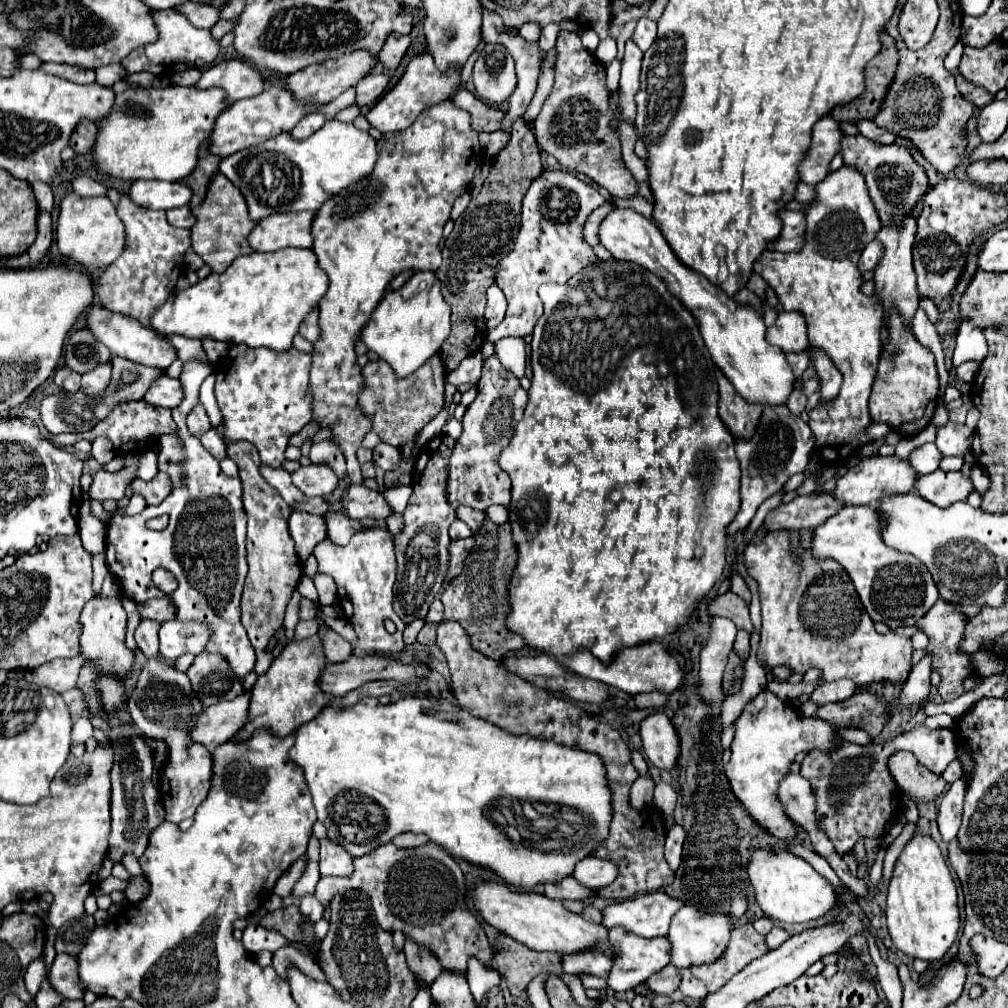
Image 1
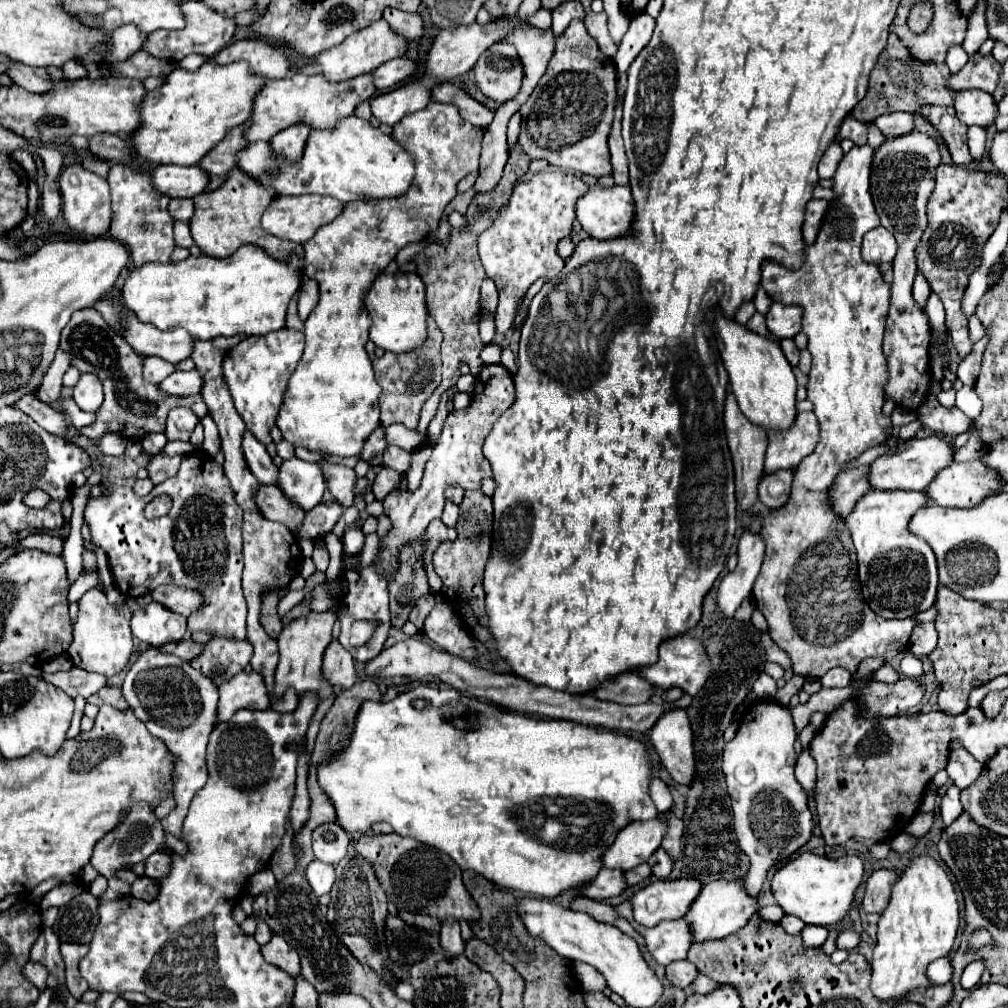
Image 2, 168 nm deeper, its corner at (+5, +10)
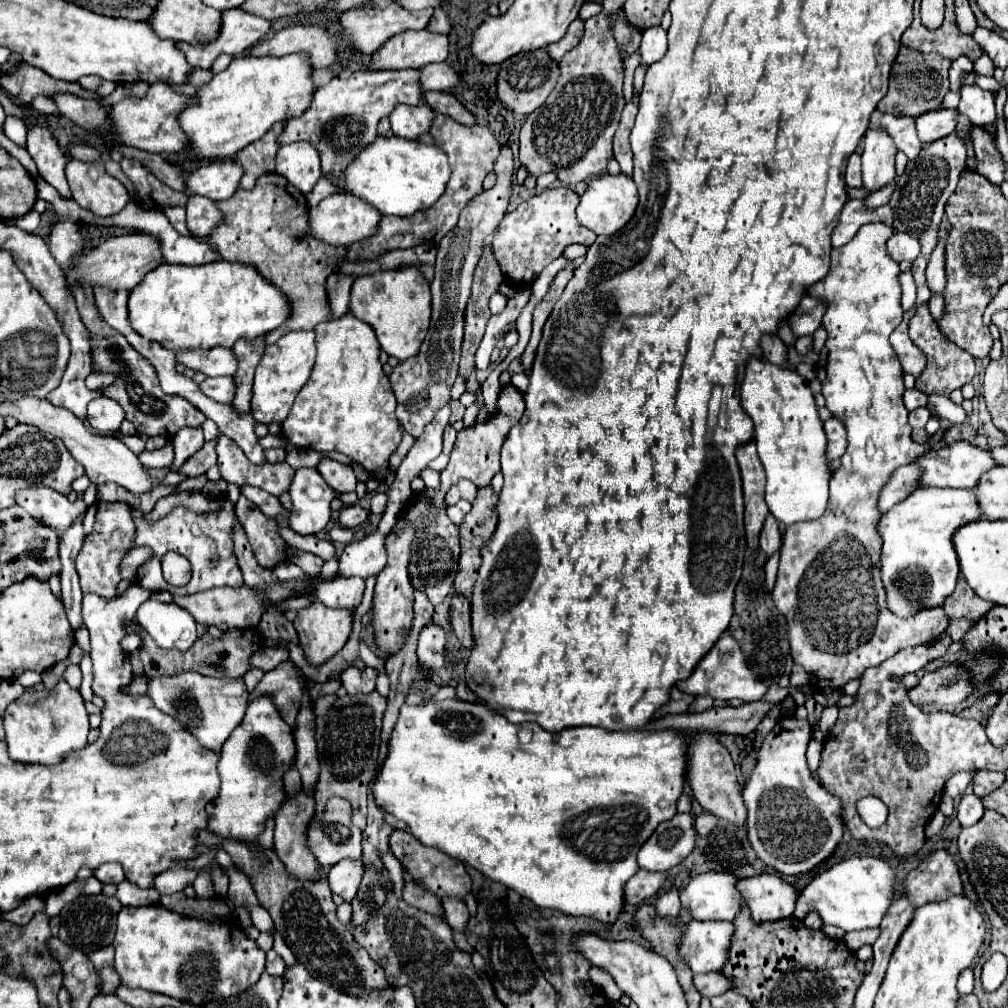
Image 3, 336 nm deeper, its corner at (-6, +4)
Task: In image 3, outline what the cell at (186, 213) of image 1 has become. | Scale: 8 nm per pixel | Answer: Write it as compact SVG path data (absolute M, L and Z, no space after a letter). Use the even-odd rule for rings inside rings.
M189 196L187 200L187 228L191 236L207 240L209 234L223 222L221 210L217 204L203 196Z

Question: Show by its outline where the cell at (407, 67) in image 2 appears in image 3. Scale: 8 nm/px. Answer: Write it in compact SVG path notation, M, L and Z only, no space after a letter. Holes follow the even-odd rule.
M445 62L439 64L429 64L421 68L421 88L423 90L443 90L449 92L459 84L459 72L451 68Z

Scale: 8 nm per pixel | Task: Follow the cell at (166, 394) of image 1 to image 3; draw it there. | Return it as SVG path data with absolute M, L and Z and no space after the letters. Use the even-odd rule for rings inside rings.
M217 376L217 378L207 378L207 380L201 384L201 392L203 392L205 396L217 400L217 402L233 404L237 386L235 386L233 376Z

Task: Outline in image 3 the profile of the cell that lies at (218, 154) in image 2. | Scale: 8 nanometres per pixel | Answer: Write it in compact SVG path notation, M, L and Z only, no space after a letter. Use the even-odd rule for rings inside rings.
M277 122L273 126L273 130L269 130L269 134L265 134L265 138L245 146L235 156L235 160L245 168L245 176L241 178L241 188L249 190L255 186L259 176L275 172L275 154L279 150L279 134L283 128L285 128L285 124Z

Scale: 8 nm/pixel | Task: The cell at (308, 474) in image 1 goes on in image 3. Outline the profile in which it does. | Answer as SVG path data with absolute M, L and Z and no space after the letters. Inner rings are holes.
M299 468L289 494L293 500L289 528L301 536L321 532L331 518L329 504L335 492L327 486L317 468Z

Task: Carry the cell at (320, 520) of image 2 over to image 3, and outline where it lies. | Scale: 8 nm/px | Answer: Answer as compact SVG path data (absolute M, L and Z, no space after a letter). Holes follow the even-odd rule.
M353 504L353 506L347 506L341 510L339 514L339 522L343 528L355 528L359 524L363 524L369 516L369 510L365 510L361 504Z

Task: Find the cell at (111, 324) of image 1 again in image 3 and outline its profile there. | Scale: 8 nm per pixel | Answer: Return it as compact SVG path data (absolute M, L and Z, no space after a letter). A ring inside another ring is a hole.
M225 348L187 350L185 354L177 354L177 362L183 362L195 372L203 372L205 376L235 376L237 372L237 358L233 350Z

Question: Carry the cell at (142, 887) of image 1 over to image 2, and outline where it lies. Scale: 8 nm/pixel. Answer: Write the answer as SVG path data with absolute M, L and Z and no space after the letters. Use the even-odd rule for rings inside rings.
M140 876L136 878L136 882L132 884L132 896L140 898L140 900L154 900L158 896L158 882L148 878L148 876Z

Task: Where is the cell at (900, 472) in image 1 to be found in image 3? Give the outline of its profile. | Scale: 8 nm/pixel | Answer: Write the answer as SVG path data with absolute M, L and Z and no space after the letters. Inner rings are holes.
M963 440L953 442L949 448L943 450L931 450L929 454L925 454L923 458L917 460L919 466L925 468L923 478L921 478L921 488L927 486L937 486L937 488L975 488L979 484L979 478L989 472L991 468L997 466L997 462L993 460L991 452L973 444L967 444Z

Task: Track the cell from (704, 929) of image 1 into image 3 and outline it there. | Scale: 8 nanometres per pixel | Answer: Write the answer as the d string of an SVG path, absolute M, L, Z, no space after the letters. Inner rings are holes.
M759 874L739 880L739 890L755 922L791 918L799 890L777 874Z

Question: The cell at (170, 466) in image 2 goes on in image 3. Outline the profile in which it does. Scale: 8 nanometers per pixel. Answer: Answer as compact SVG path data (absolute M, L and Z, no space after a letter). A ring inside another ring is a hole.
M217 440L205 442L203 448L201 448L197 454L193 454L193 456L189 458L189 462L185 462L185 466L181 468L181 472L187 474L189 478L195 478L195 476L205 474L211 466L215 466L215 464L217 464L215 444L217 444Z

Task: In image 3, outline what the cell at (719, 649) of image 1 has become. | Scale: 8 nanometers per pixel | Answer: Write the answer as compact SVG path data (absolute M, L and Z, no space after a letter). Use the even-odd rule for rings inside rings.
M769 514L765 524L763 524L759 546L767 556L771 556L775 550L781 548L781 526L773 514Z

